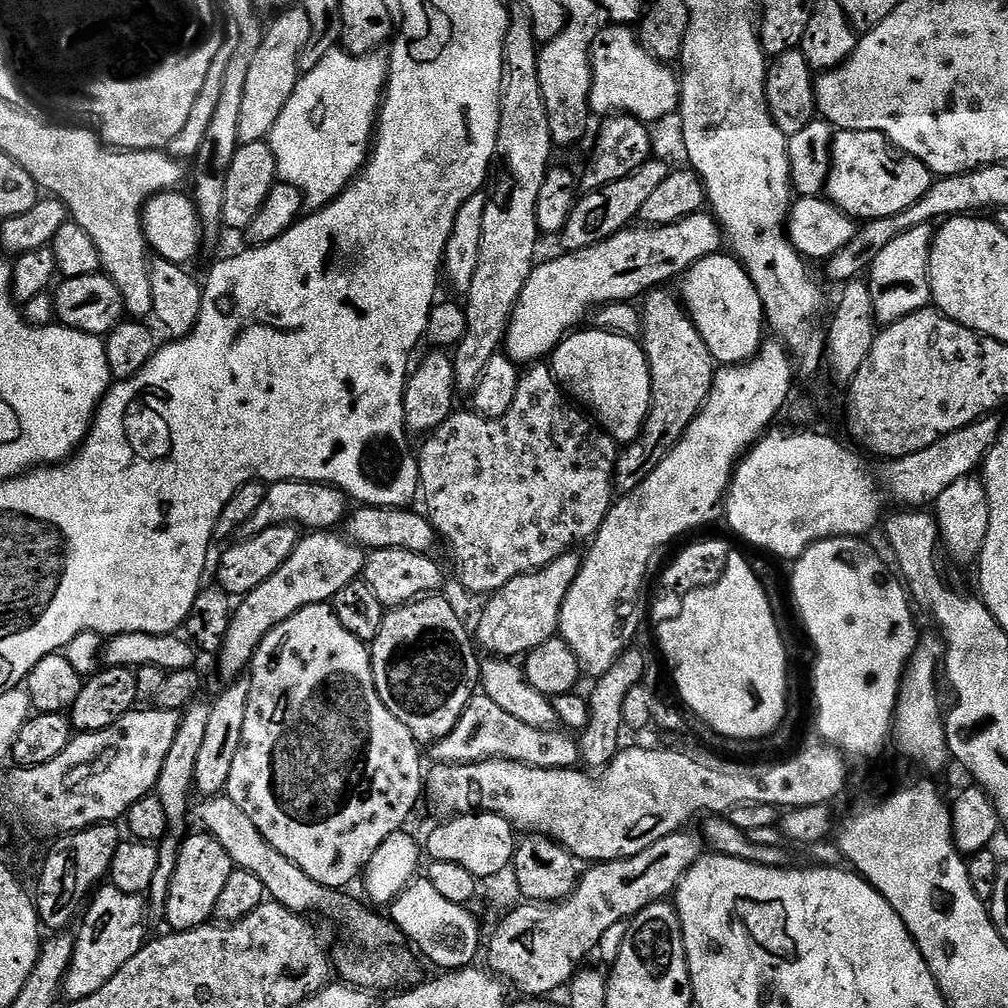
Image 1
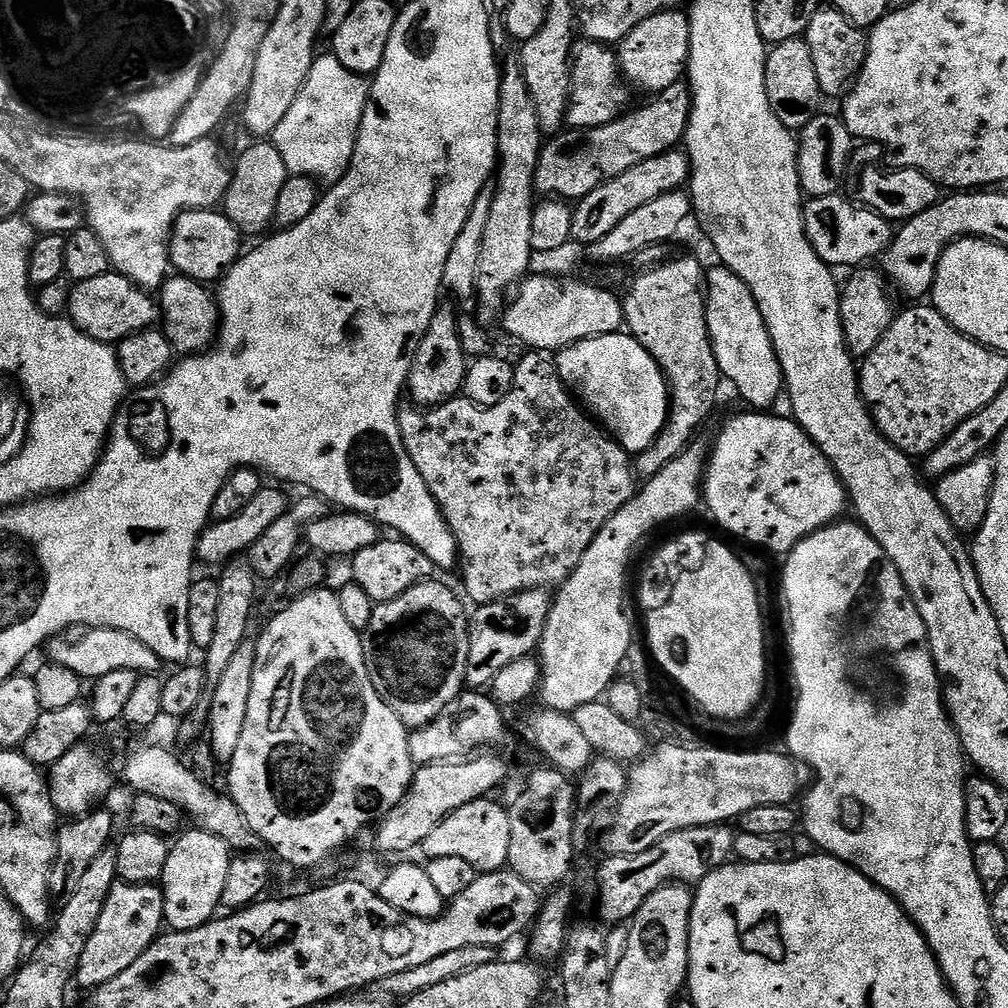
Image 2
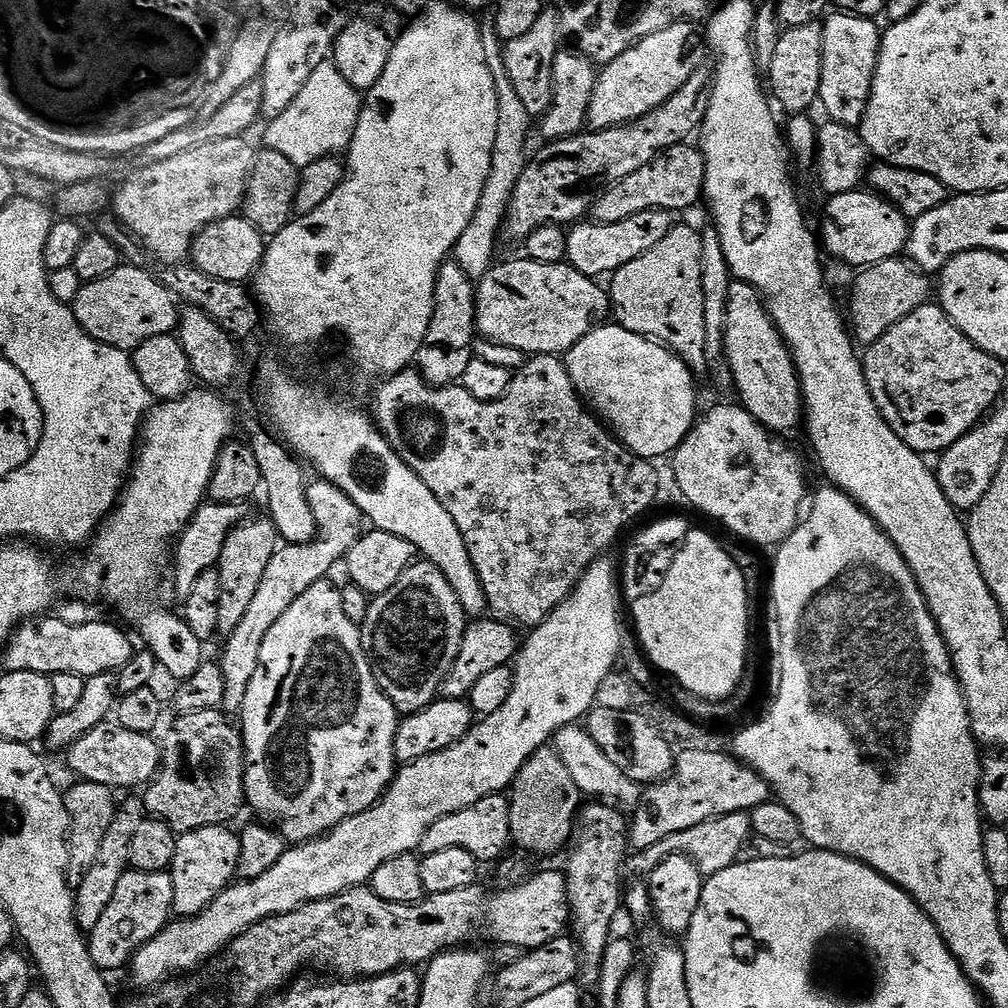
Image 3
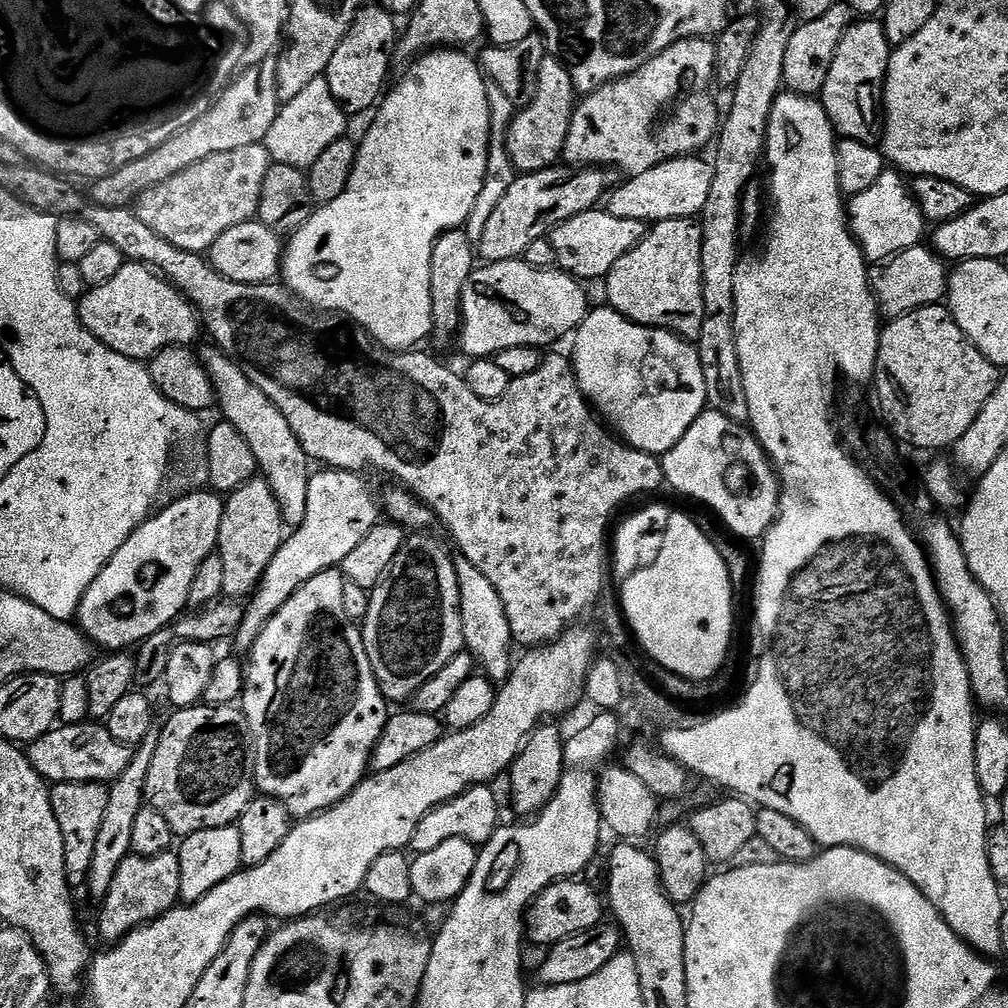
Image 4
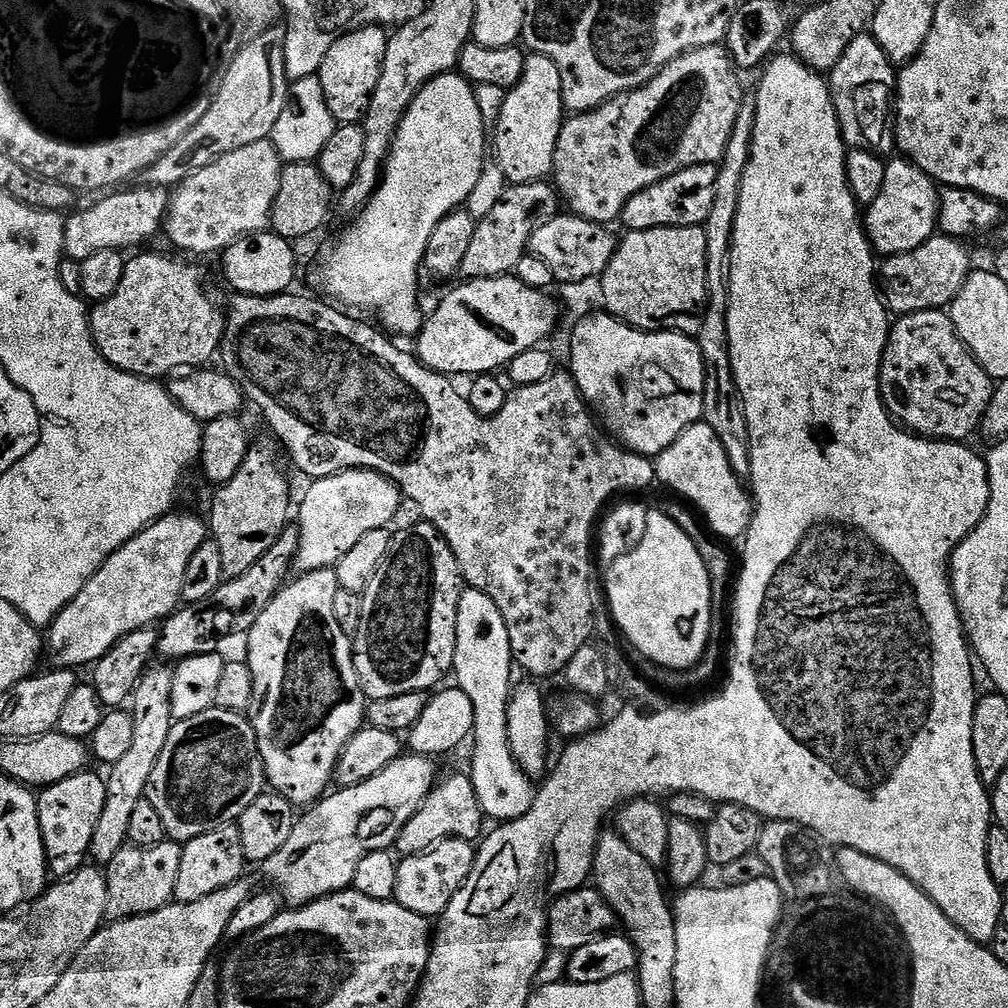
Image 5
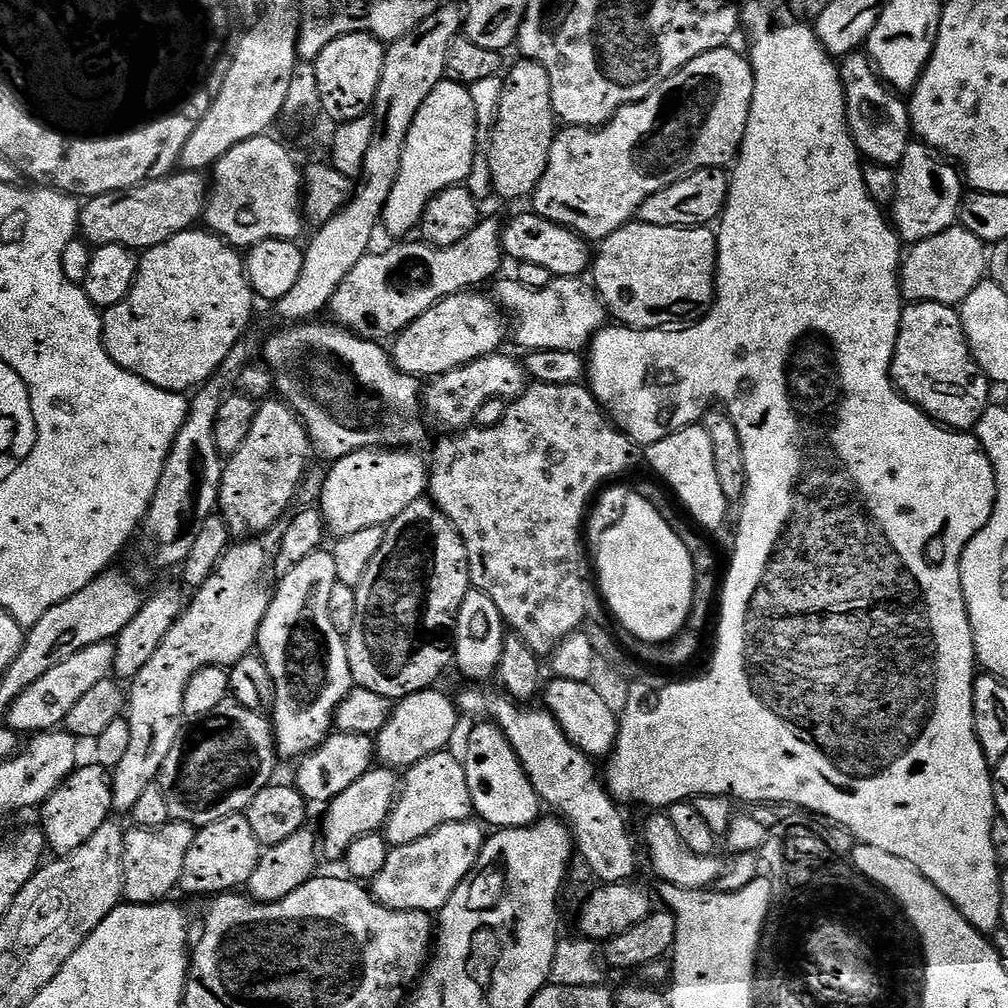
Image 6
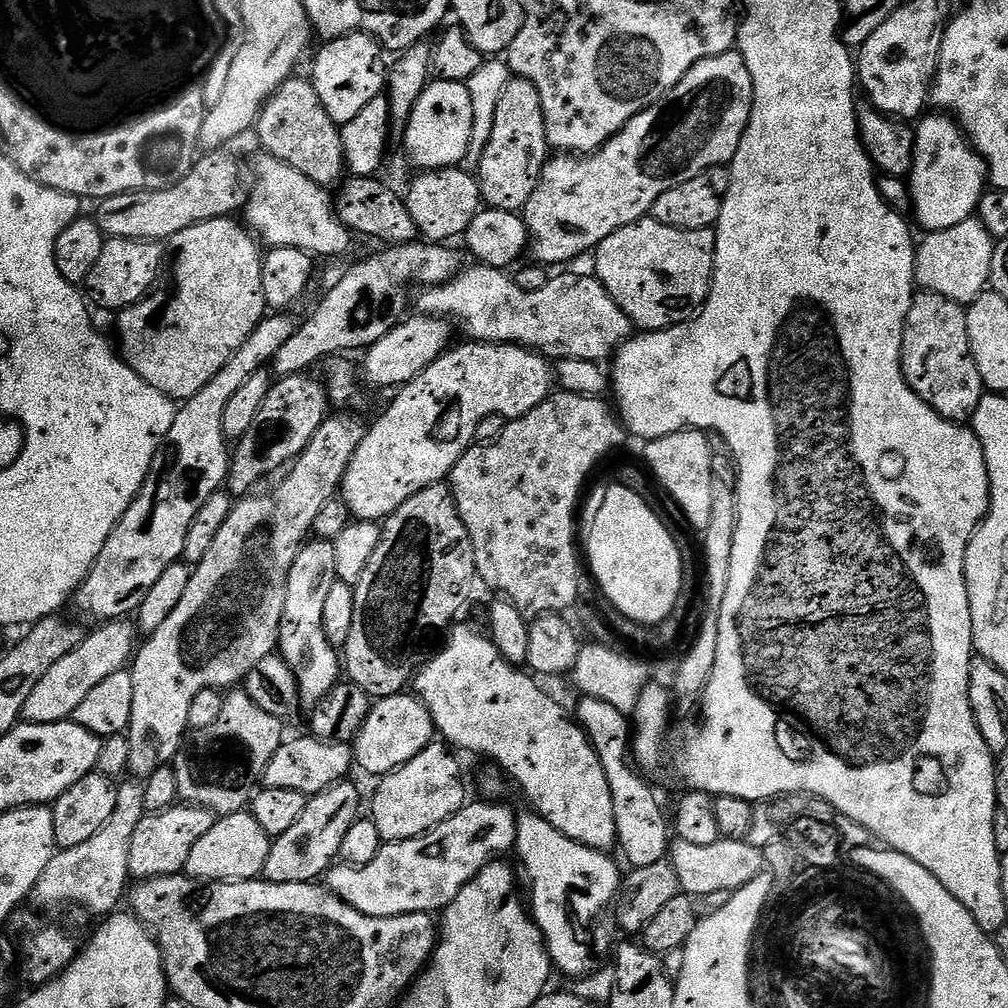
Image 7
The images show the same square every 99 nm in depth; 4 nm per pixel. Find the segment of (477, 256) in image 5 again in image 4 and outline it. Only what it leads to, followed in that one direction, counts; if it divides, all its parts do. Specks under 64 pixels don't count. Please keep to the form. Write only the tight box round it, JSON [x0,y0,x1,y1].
[478,162,613,264]

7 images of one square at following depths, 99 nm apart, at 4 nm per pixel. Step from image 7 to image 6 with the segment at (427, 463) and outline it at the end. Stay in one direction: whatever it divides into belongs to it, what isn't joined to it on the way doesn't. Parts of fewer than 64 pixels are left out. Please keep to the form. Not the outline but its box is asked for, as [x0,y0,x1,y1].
[318,354,526,537]

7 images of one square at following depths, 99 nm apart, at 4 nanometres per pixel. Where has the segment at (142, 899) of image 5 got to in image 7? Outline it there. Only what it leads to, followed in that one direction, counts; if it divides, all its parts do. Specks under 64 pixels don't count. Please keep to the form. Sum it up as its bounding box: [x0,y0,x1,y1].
[129,802,217,881]

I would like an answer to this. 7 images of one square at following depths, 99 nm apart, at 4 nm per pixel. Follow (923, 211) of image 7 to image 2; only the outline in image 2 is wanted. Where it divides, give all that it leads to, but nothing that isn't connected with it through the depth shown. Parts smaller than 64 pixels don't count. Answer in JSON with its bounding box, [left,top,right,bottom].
[804,194,894,270]

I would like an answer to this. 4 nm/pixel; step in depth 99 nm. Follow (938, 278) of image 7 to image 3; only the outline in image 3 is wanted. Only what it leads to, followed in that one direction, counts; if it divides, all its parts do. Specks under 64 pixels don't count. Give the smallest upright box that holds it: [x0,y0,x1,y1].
[850,258,929,346]

